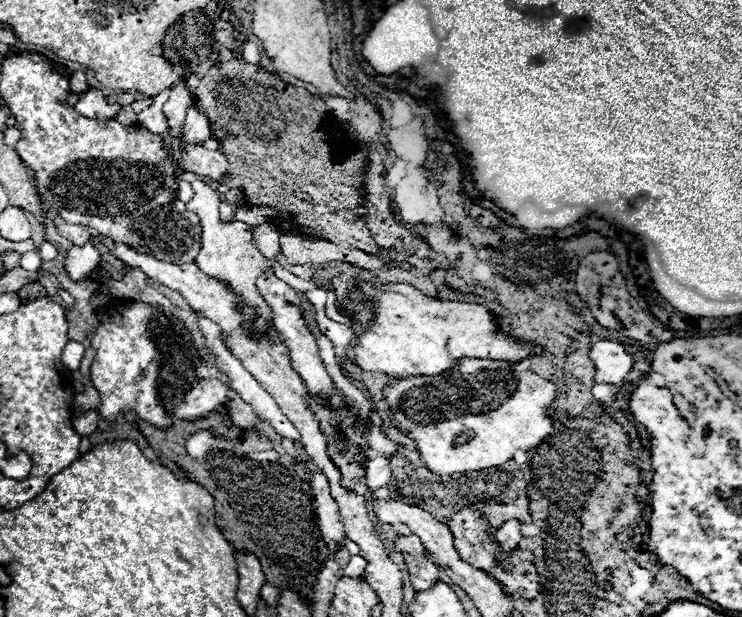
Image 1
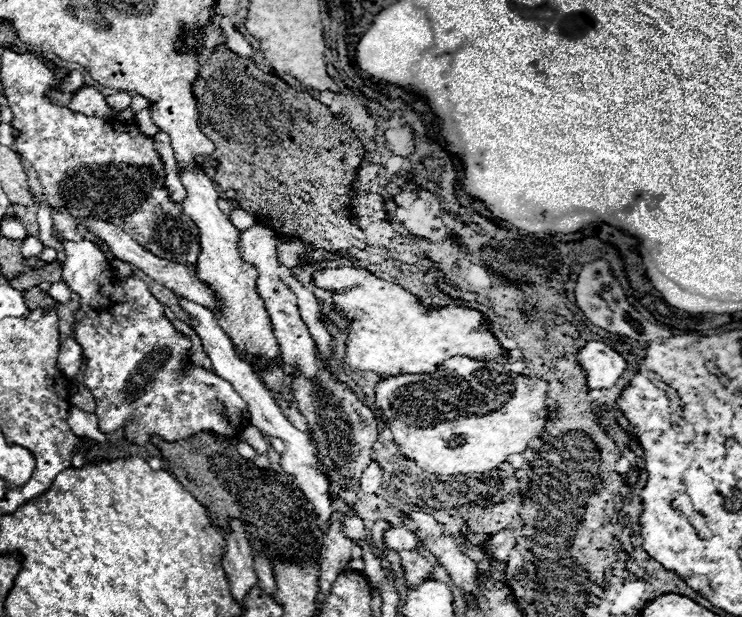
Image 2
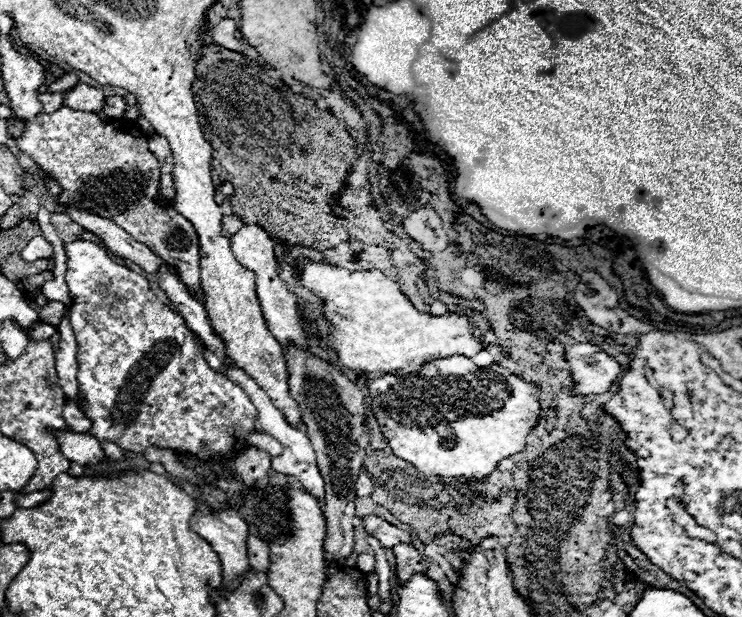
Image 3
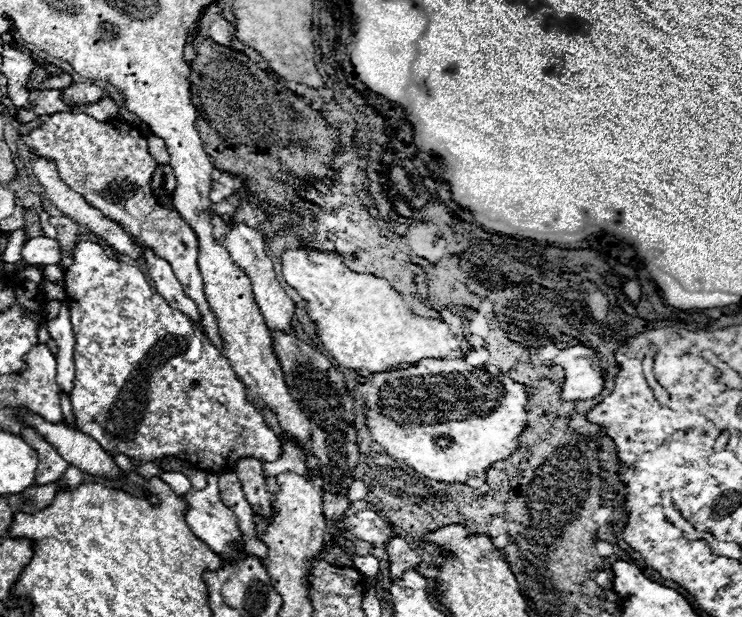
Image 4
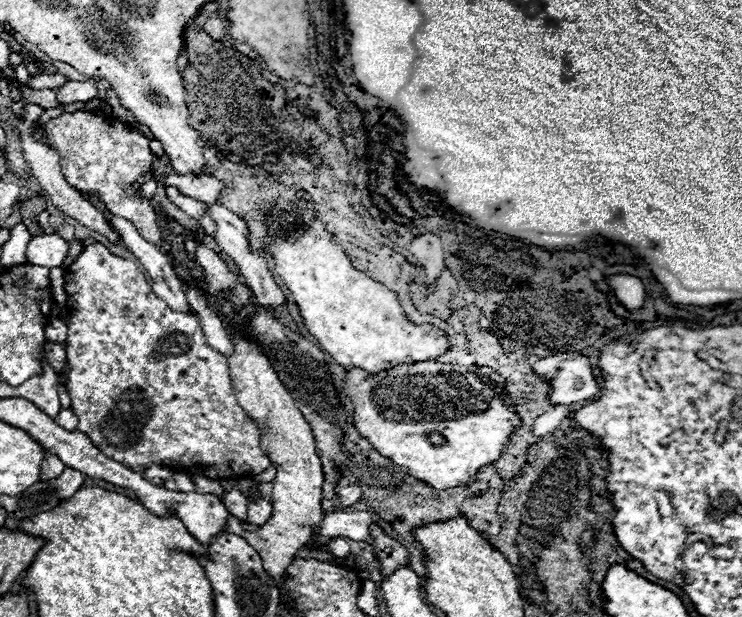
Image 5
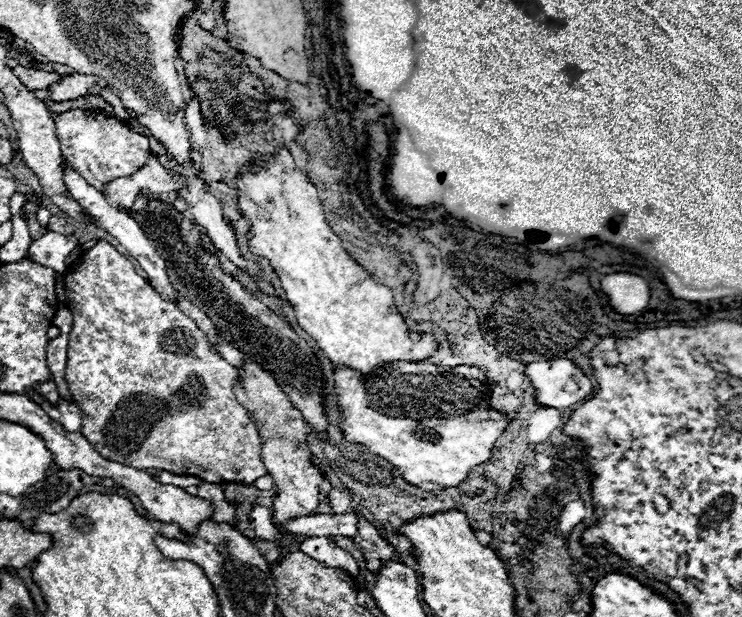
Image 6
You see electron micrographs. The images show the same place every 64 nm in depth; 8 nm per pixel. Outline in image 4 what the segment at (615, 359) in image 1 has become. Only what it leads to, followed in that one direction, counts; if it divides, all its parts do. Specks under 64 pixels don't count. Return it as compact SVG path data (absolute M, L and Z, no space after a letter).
M586 346L566 348L556 358L548 360L548 364L560 364L566 370L560 398L568 402L598 396L604 386L602 368L598 366L598 362L598 354Z

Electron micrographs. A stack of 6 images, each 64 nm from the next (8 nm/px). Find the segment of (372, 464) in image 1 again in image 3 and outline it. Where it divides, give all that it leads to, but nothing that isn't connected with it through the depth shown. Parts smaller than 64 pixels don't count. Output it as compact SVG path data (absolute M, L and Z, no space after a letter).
M360 474L360 478L356 480L356 498L362 498L362 496L370 496L372 494L372 480L368 474Z

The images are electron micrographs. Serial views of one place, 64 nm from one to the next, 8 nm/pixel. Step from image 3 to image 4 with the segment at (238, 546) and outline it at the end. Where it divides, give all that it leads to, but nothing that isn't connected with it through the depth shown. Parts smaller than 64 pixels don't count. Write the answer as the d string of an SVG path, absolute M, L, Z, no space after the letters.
M207 473L208 486L202 492L188 492L186 496L182 496L186 500L186 524L188 528L194 532L194 536L198 536L204 544L210 546L210 550L214 550L220 558L232 558L232 548L230 542L240 540L240 528L238 528L238 520L234 516L234 512L230 508L226 508L220 500L220 492L218 492L218 478L220 474Z

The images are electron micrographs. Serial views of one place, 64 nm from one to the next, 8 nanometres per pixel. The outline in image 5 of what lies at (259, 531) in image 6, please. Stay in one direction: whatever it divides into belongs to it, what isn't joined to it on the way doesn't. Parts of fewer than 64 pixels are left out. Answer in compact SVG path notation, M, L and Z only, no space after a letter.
M256 500L248 504L248 522L254 526L262 526L266 524L266 520L270 518L272 512L272 504L264 502L264 500Z

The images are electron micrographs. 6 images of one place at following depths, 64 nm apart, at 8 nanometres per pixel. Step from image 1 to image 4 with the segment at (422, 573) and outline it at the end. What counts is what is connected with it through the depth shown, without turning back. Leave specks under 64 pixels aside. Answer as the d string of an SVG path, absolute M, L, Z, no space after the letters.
M392 538L388 544L384 544L384 550L388 554L390 578L398 578L398 576L402 576L404 570L416 568L420 564L420 556L402 538Z

